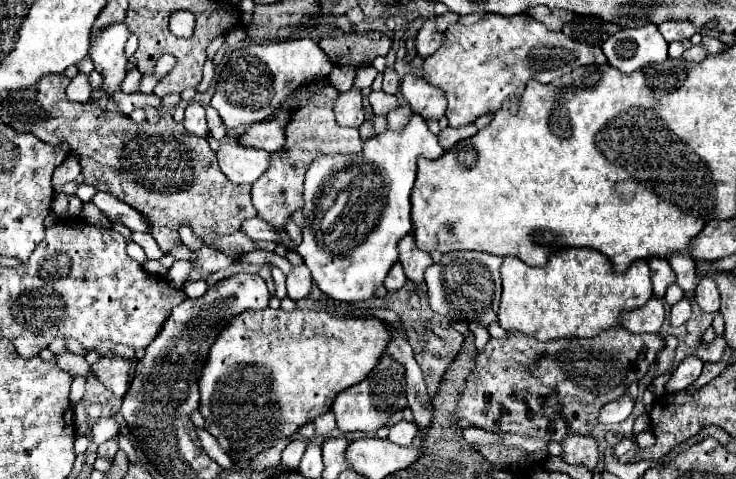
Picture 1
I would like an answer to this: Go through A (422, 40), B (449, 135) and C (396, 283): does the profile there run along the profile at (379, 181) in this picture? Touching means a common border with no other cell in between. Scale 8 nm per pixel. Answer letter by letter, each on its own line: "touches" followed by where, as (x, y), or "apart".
A: apart
B: touches (439, 143)
C: touches (388, 271)

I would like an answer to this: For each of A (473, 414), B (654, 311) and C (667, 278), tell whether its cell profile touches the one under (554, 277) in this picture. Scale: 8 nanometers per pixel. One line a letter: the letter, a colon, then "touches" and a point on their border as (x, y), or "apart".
A: touches (562, 338)
B: touches (633, 309)
C: touches (650, 278)

